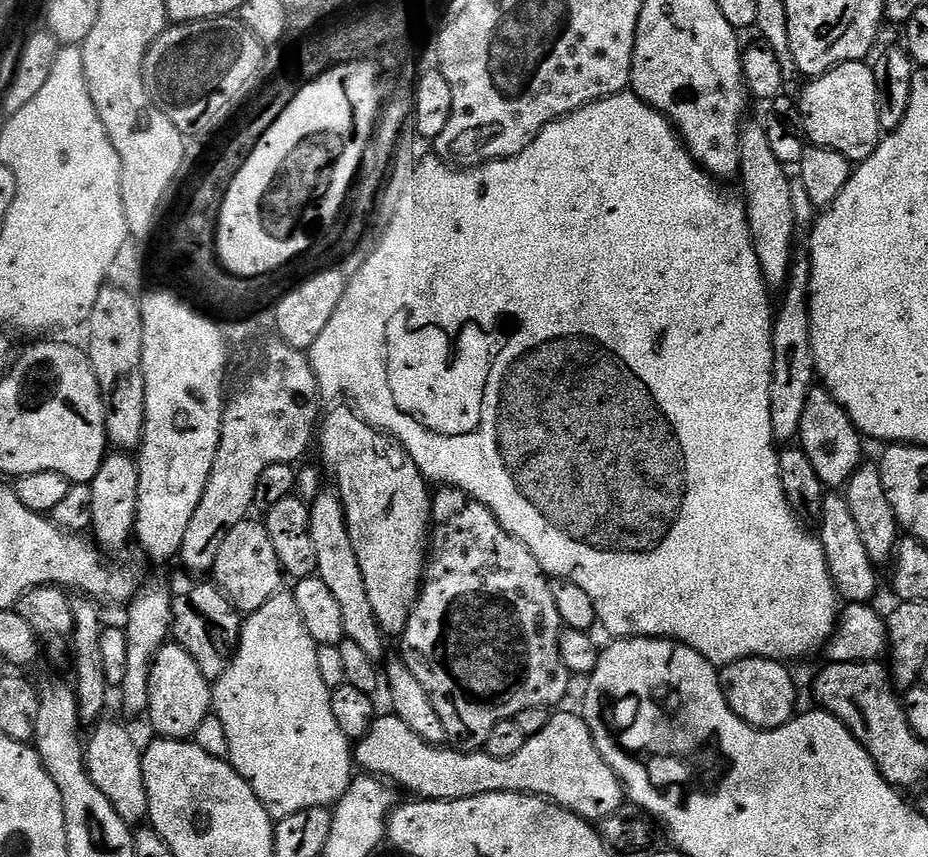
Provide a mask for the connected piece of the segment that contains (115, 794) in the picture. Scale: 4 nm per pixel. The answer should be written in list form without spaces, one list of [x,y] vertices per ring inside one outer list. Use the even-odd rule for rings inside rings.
[[[101,719],[91,729],[92,737],[87,737],[88,776],[94,782],[94,786],[98,786],[98,790],[102,790],[102,794],[106,794],[110,806],[114,806],[114,810],[118,810],[118,818],[125,820],[129,826],[140,826],[147,821],[148,807],[150,806],[150,798],[146,794],[146,778],[144,777],[144,753],[141,745],[136,745],[135,738],[122,725],[115,724],[114,721],[108,719]]]

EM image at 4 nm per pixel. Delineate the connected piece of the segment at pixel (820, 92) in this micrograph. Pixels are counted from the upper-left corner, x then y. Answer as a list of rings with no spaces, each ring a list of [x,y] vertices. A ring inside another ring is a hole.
[[[862,60],[842,62],[826,74],[811,77],[805,84],[808,85],[804,89],[799,89],[801,92],[800,96],[798,95],[798,107],[807,143],[818,148],[834,150],[853,162],[870,158],[870,154],[874,154],[882,139],[878,122],[878,86],[874,82],[872,64]]]

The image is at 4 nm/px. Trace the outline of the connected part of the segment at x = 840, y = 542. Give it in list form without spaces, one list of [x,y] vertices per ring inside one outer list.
[[[838,492],[827,493],[820,507],[818,522],[821,522],[818,539],[826,554],[828,569],[832,581],[836,583],[837,593],[845,596],[848,604],[868,604],[876,592],[876,572],[872,559],[866,554],[866,545],[862,542],[858,526],[851,517],[849,503]]]

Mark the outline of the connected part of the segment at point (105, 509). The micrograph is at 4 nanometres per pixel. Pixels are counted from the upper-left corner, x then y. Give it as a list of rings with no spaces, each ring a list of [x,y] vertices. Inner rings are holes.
[[[116,450],[105,455],[98,474],[92,479],[90,494],[92,510],[91,535],[105,553],[120,552],[134,540],[138,514],[138,478],[140,466],[135,455]],[[96,535],[96,536],[95,536]]]

